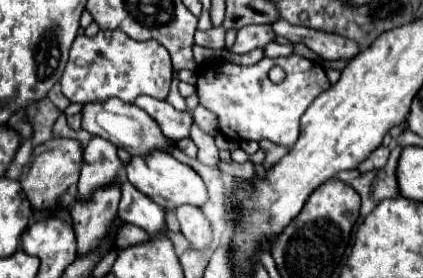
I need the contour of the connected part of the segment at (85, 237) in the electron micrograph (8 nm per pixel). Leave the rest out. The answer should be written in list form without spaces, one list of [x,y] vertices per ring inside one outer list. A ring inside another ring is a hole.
[[[120,181],[112,183],[112,187],[104,187],[104,191],[96,191],[88,203],[78,203],[70,207],[70,217],[74,221],[78,253],[88,253],[98,247],[98,243],[108,233],[112,219],[116,219],[120,203]]]

